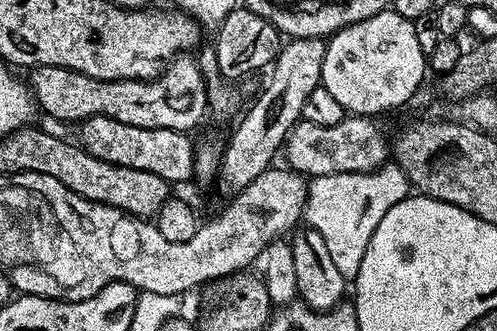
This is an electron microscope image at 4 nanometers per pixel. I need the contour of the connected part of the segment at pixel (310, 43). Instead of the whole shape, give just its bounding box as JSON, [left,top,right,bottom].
[216,39,326,199]

